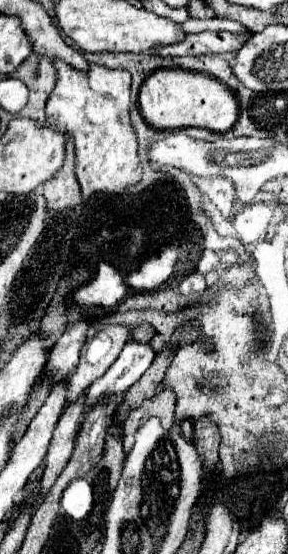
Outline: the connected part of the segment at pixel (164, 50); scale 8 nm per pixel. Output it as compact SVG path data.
M199 32L187 36L187 40L153 48L151 54L161 56L201 56L201 54L237 54L245 42L249 40L249 34L233 34L233 32Z

